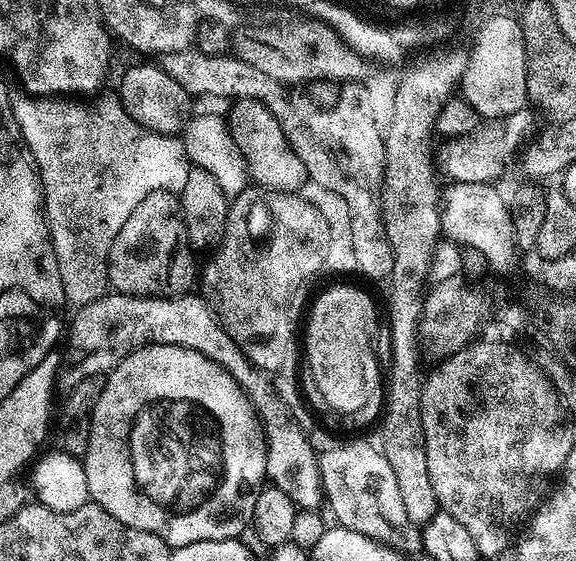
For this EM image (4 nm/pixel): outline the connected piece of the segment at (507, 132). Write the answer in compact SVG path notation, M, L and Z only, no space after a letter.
M527 107L520 108L514 114L503 116L497 120L484 120L477 123L471 132L451 137L444 149L438 152L438 168L449 177L449 181L457 184L474 182L475 184L491 184L499 181L499 176L512 164L516 151L533 139L532 131L536 128L535 111Z

